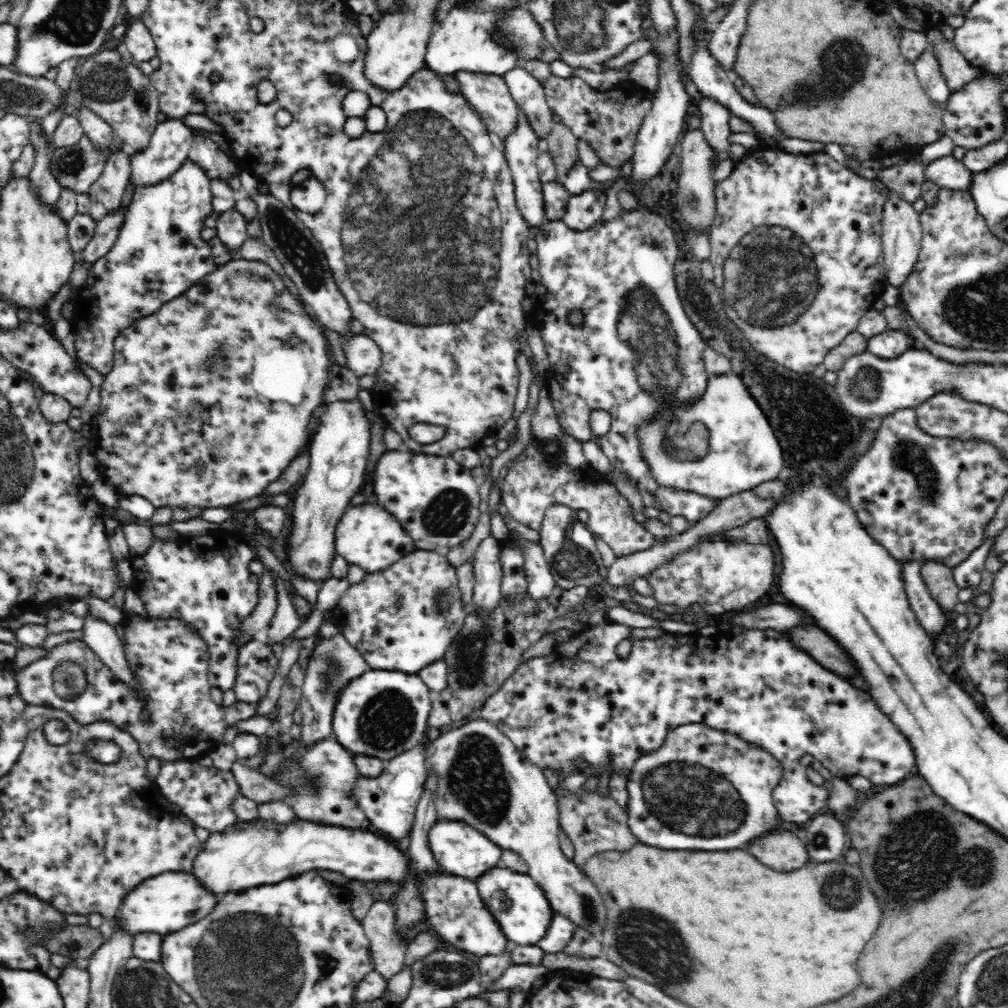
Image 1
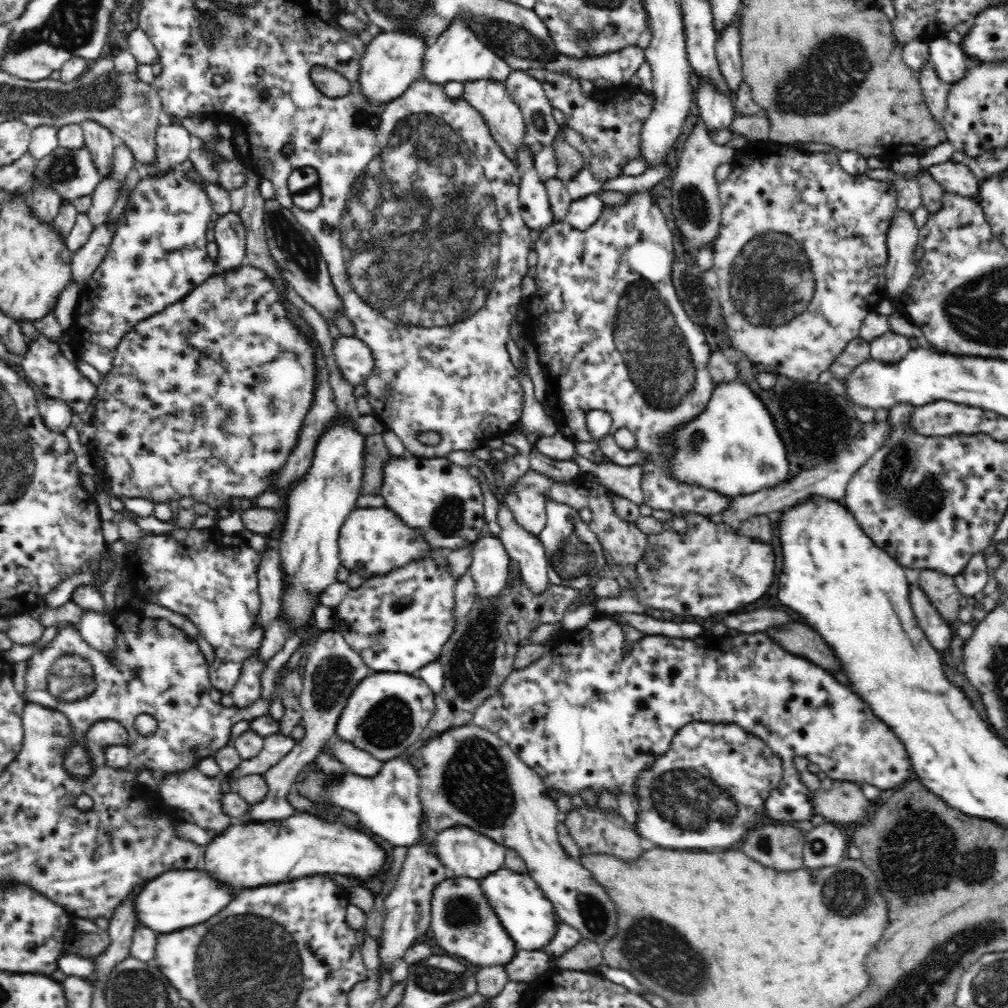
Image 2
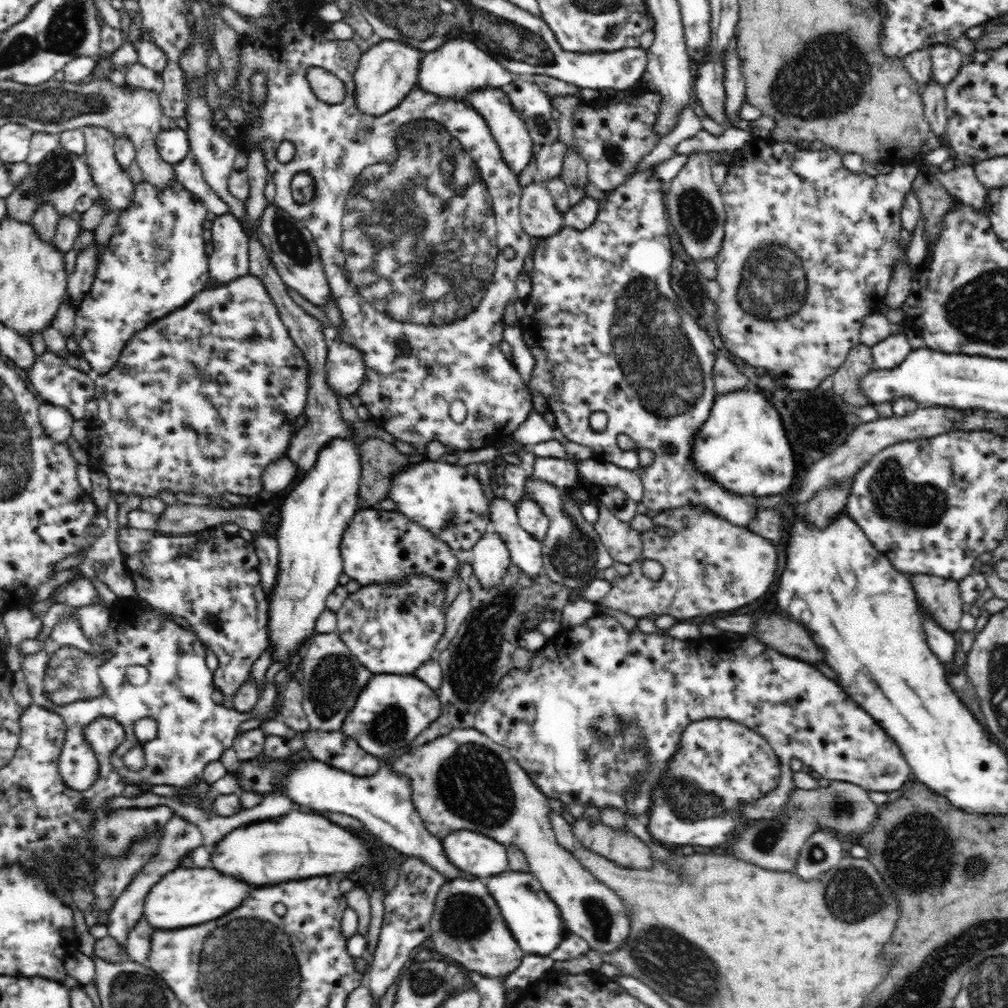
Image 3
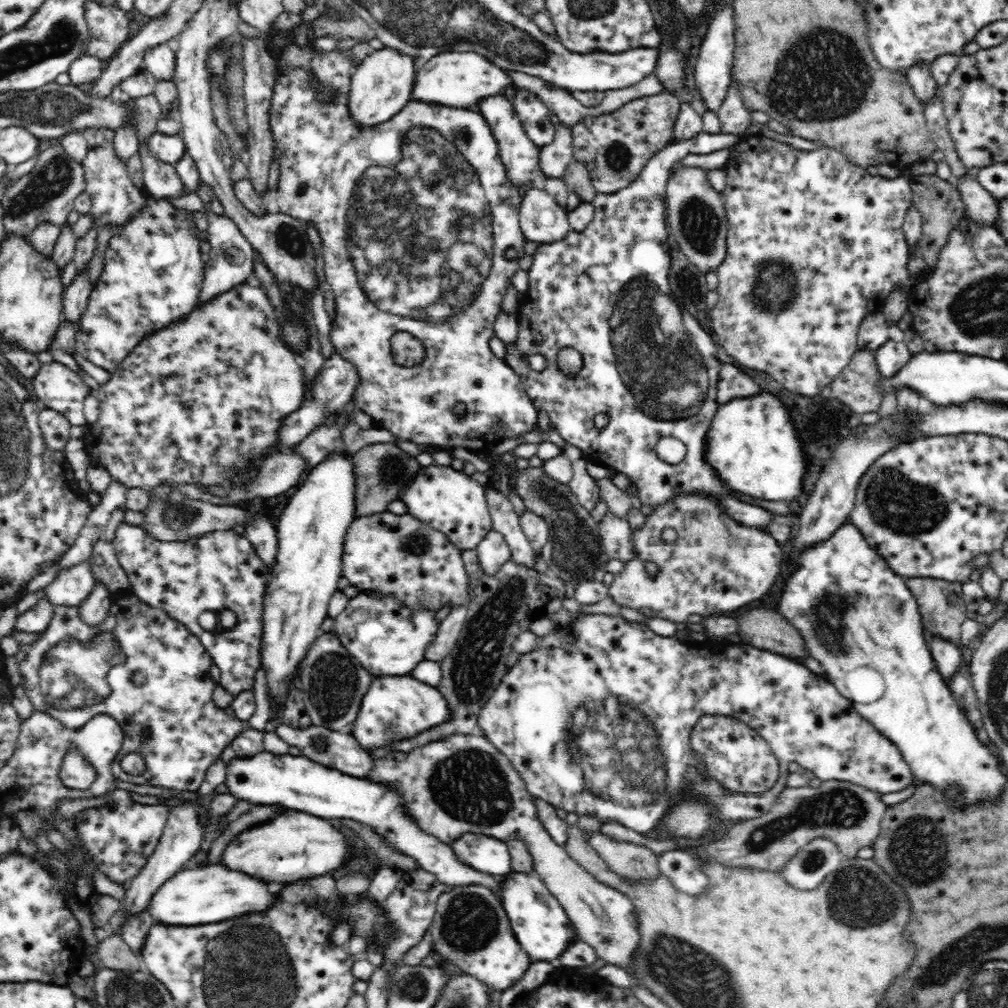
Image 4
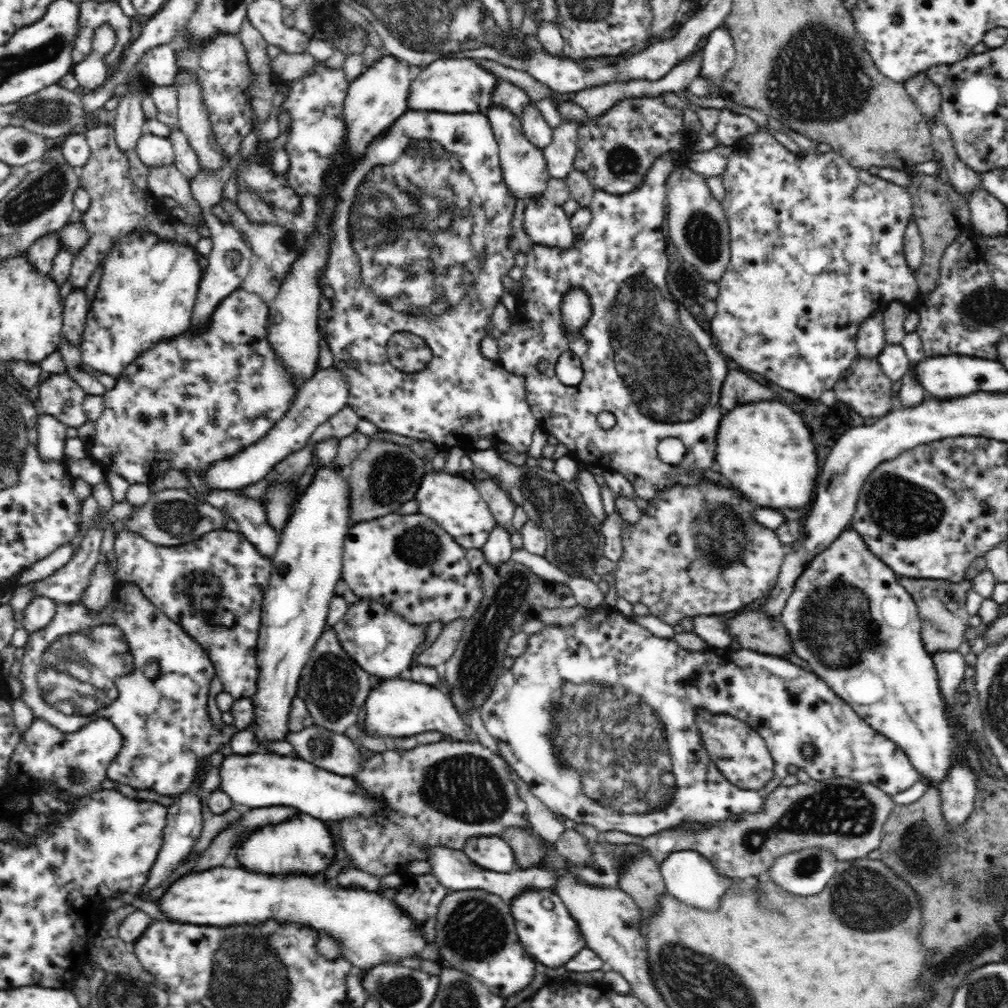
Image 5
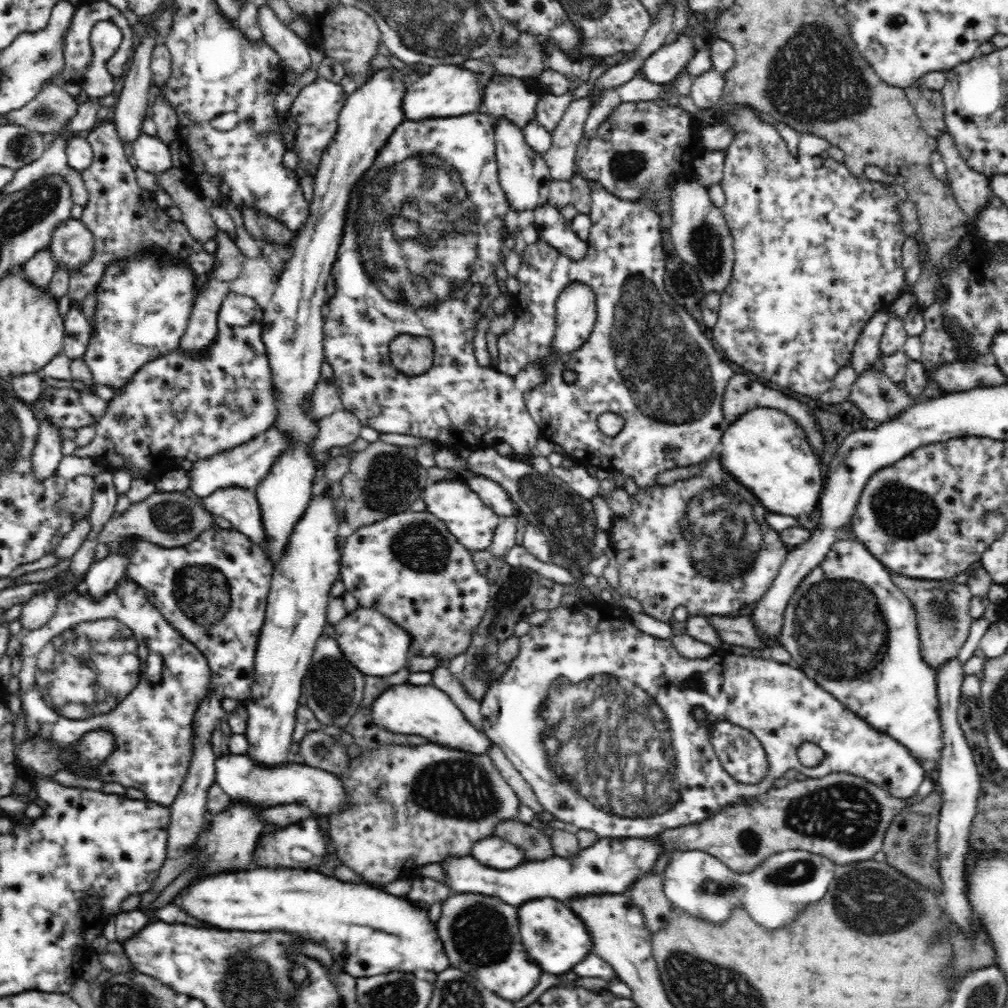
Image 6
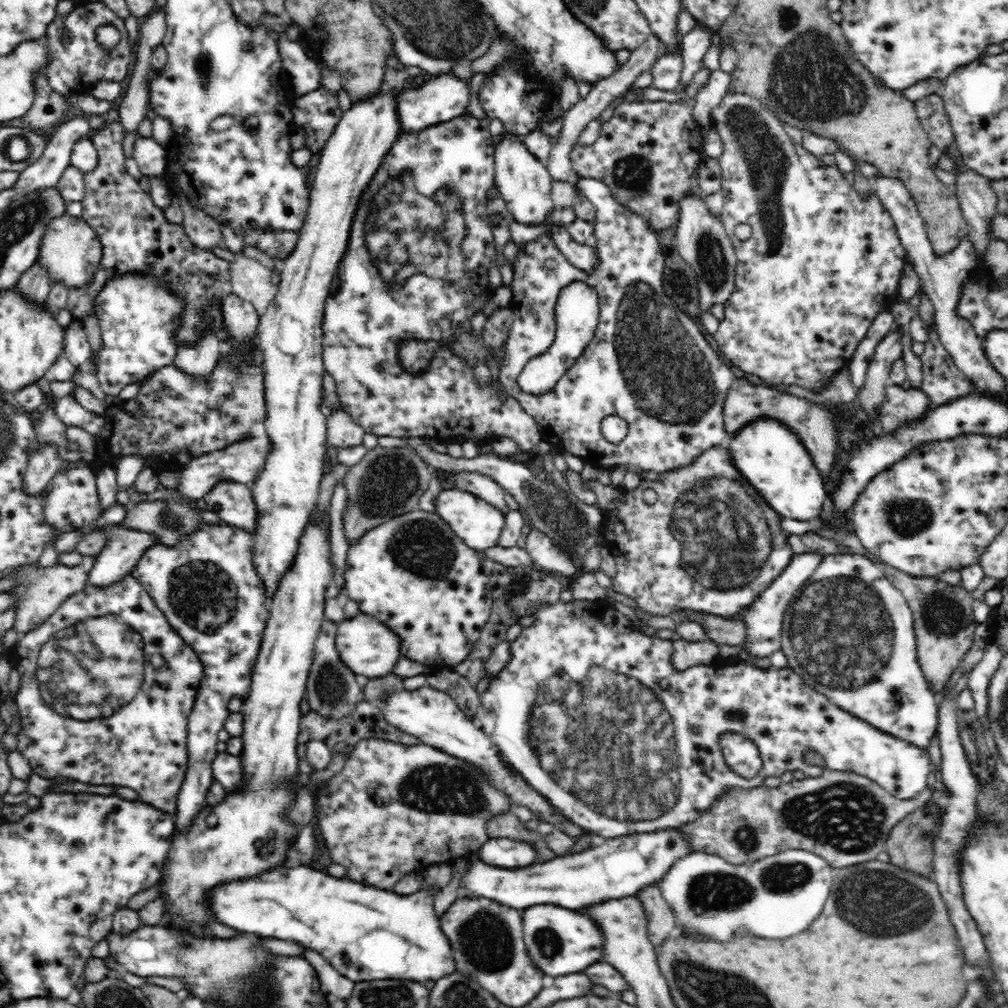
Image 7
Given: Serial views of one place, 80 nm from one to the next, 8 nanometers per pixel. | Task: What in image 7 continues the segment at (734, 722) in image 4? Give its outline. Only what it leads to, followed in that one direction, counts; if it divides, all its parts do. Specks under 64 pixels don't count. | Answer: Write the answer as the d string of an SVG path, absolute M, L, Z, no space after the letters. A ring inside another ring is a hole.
M731 730L720 734L720 750L728 768L740 777L756 777L763 769L758 747L746 734Z

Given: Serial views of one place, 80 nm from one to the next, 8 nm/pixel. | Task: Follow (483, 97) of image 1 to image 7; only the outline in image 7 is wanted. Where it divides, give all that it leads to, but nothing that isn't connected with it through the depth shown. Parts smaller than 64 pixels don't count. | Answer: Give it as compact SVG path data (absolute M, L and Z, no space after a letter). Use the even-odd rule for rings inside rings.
M504 131L499 135L503 138L495 147L495 179L494 184L504 200L510 216L526 226L544 226L549 215L556 206L551 196L552 175L546 163L534 156L523 143L522 136Z

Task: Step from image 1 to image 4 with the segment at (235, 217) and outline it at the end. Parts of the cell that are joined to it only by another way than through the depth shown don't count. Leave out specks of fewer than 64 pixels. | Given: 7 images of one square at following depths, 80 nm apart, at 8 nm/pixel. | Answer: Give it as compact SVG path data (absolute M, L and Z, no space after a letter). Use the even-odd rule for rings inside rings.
M209 210L207 221L209 234L207 240L210 243L211 252L206 254L203 288L199 292L197 304L204 304L204 302L216 298L218 294L228 292L234 286L248 280L253 273L254 254L256 253L246 237L240 232L236 223L230 218Z

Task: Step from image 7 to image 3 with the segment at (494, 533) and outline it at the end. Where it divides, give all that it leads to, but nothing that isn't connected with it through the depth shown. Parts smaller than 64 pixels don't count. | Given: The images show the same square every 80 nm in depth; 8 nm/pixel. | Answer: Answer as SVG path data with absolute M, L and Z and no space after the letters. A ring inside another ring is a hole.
M423 461L422 464L408 466L408 470L394 474L390 482L388 498L395 502L395 510L428 529L455 553L468 554L483 534L489 531L491 522L489 501L478 478L468 474L466 467L446 462Z

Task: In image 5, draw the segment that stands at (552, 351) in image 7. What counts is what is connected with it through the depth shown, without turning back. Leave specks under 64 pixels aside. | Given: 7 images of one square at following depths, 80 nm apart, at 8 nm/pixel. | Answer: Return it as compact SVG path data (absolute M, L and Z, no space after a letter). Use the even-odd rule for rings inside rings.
M409 108L392 126L389 126L388 130L382 132L378 138L374 138L368 144L364 158L344 166L344 170L340 173L344 175L344 180L340 182L340 186L336 186L336 192L334 192L336 193L336 202L332 204L334 210L332 210L332 220L330 220L332 224L328 226L332 229L332 242L330 242L330 254L326 260L324 273L331 309L324 321L324 326L326 326L324 333L326 333L326 343L334 355L333 366L346 377L346 383L348 383L350 393L347 398L347 406L352 407L352 410L355 410L360 418L370 420L380 431L427 440L444 450L458 446L467 454L474 452L474 450L496 449L498 444L509 444L518 453L526 453L532 444L532 434L540 424L535 419L534 412L526 399L525 380L523 376L508 372L502 365L496 364L496 361L484 358L480 350L480 340L488 334L487 330L491 324L494 307L500 302L505 290L502 285L502 276L508 274L509 268L515 265L514 253L516 251L516 249L512 249L516 247L516 244L513 241L512 223L510 223L516 198L511 196L511 192L504 182L499 161L499 146L486 114L450 114L435 110L412 110ZM436 286L446 288L446 294L440 296ZM572 289L563 298L560 310L563 312L564 332L574 333L590 326L592 305L584 289ZM398 332L416 334L416 336L424 338L428 346L431 347L433 356L424 370L408 374L391 366L387 354L388 341Z

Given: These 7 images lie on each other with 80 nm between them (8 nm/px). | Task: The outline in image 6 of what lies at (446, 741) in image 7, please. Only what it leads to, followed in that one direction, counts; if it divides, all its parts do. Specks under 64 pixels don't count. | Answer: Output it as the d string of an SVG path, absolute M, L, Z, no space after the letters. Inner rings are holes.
M403 683L388 687L372 706L371 720L381 730L398 734L412 734L427 738L430 743L458 747L464 751L487 753L491 740L464 716L448 693L432 684Z

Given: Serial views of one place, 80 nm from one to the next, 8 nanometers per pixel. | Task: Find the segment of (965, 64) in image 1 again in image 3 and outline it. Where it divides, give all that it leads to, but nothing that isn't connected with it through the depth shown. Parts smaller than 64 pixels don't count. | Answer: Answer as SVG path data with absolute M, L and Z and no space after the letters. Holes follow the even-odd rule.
M936 44L930 48L932 74L931 79L947 85L958 74L964 55L953 46Z

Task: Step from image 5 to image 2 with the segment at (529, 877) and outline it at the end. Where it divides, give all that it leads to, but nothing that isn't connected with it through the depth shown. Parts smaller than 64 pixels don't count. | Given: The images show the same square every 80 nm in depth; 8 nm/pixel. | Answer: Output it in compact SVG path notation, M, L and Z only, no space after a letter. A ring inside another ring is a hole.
M405 755L383 761L380 772L376 776L361 777L349 773L344 780L334 782L334 786L328 790L320 788L317 778L313 778L308 772L306 780L300 782L300 785L294 784L294 789L298 795L307 794L307 796L320 796L326 791L327 794L331 794L333 802L339 804L340 808L347 808L348 811L356 812L356 815L360 816L360 827L382 837L394 847L410 848L414 846L414 842L420 840L422 835L420 782L418 767Z

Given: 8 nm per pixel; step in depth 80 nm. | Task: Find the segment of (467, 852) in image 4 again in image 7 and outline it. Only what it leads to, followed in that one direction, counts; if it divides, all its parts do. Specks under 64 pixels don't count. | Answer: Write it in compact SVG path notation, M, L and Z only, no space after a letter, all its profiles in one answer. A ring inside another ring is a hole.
M508 838L488 839L479 850L482 860L492 866L504 869L516 869L516 866L530 866L539 859L539 854L532 845L524 841Z

